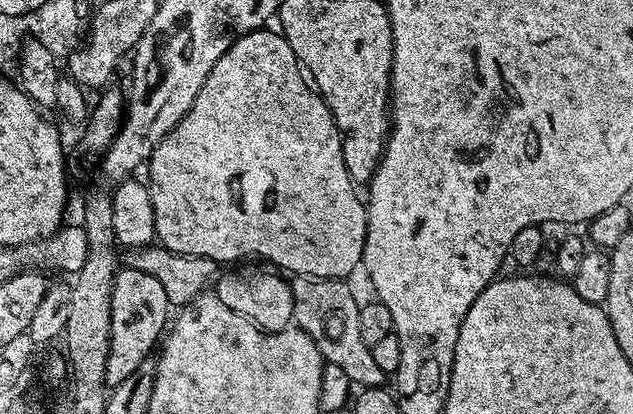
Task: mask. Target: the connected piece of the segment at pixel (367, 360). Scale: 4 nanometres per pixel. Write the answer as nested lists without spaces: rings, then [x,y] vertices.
[[[295,275],[289,280],[294,294],[293,322],[299,331],[308,333],[320,349],[326,363],[336,365],[348,373],[351,384],[359,388],[380,387],[387,382],[387,375],[372,358],[372,347],[364,345],[360,334],[360,299],[354,296],[346,279],[329,279],[311,275]]]

